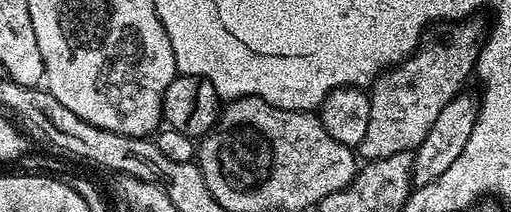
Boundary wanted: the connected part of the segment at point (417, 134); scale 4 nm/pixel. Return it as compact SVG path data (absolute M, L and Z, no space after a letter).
M474 19L463 20L453 28L451 37L442 37L431 45L423 44L369 86L372 111L368 115L368 131L364 131L364 139L356 146L357 156L363 162L388 159L418 148L440 111L448 107L457 93L463 92L462 84L472 77L482 52L484 29Z

